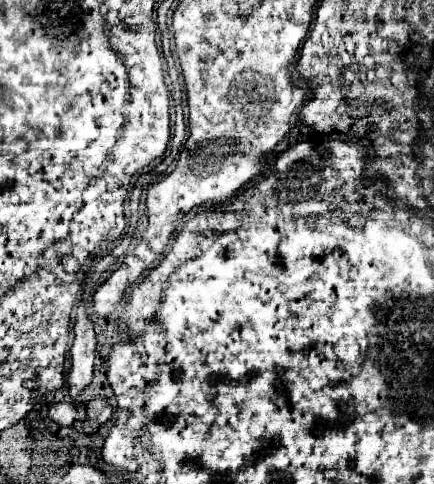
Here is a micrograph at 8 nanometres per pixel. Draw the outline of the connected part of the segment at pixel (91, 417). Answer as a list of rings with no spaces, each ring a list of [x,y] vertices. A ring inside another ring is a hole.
[[[104,397],[92,399],[92,401],[88,403],[86,413],[88,413],[86,421],[74,425],[74,429],[76,429],[78,433],[96,433],[98,427],[100,427],[104,421],[110,419],[110,407],[108,407],[108,403],[106,403]]]

